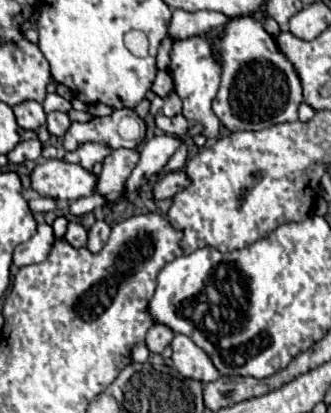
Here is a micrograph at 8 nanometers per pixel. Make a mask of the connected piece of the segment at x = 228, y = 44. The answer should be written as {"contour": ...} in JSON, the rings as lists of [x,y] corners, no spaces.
{"contour":[[[253,17],[231,19],[215,47],[223,57],[223,75],[213,111],[227,129],[259,131],[277,123],[297,121],[297,109],[303,101],[301,81],[289,59],[279,51],[275,39],[259,21]]]}

